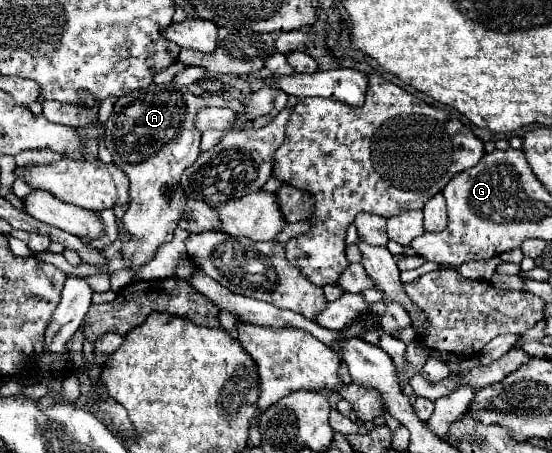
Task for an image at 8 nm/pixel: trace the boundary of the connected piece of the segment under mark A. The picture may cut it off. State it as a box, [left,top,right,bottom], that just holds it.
[106,82,224,272]

